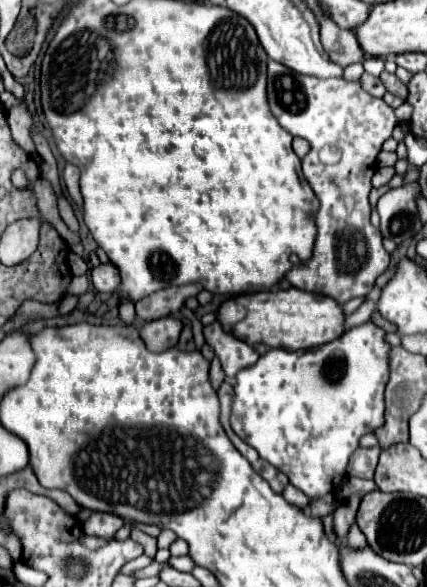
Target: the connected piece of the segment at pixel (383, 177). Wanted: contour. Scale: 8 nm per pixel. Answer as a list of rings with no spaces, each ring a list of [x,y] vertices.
[[[379,168],[379,170],[375,172],[371,184],[373,184],[373,188],[381,188],[381,186],[385,186],[393,176],[395,176],[395,170],[393,170],[393,168]]]

